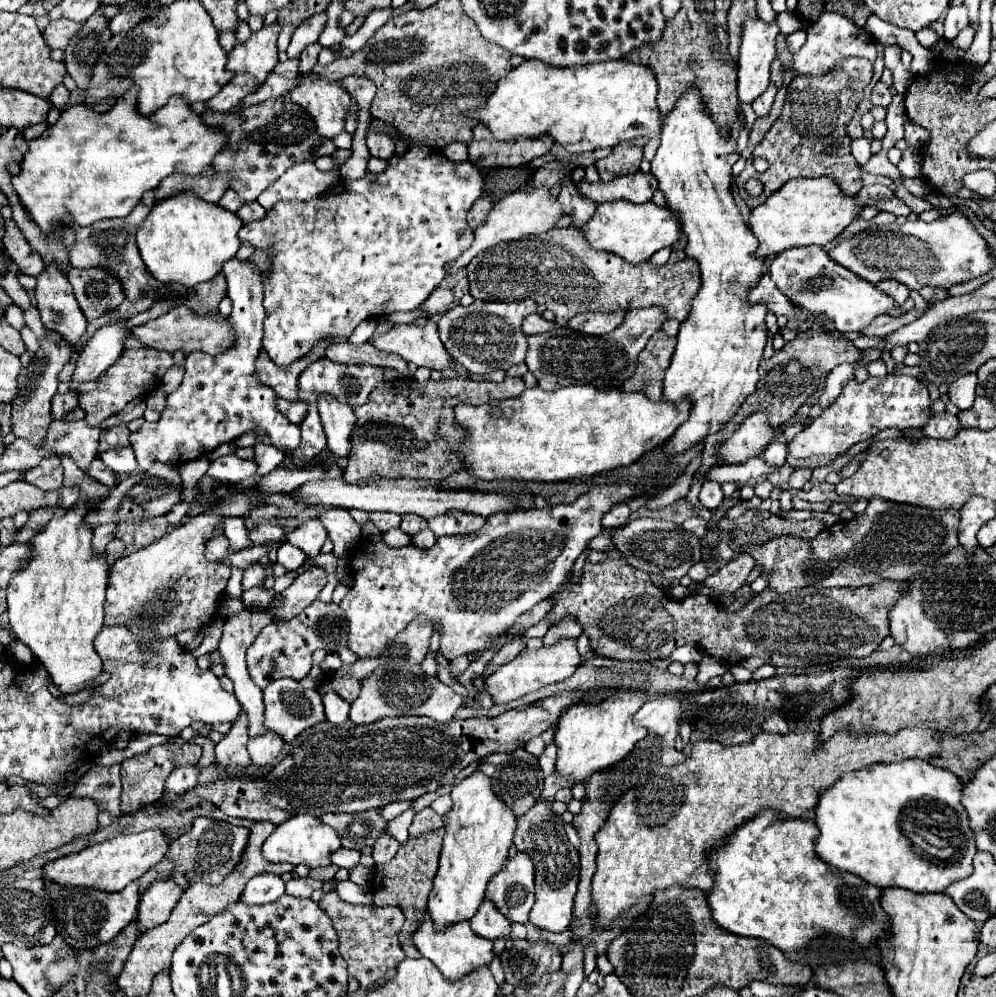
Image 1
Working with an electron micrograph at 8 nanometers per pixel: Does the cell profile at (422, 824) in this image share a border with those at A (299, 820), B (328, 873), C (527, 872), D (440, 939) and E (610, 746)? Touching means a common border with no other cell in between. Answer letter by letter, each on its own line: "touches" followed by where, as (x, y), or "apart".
A: apart
B: apart
C: apart
D: apart
E: apart

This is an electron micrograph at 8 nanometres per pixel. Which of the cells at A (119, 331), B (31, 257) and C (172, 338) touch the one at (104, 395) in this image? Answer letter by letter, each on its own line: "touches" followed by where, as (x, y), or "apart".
A: touches (111, 364)
B: apart
C: touches (158, 349)

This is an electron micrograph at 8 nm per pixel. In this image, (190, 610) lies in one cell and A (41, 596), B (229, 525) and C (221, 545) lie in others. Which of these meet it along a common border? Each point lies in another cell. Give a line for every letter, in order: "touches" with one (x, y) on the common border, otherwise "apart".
A: touches (104, 596)
B: touches (234, 515)
C: touches (206, 555)

